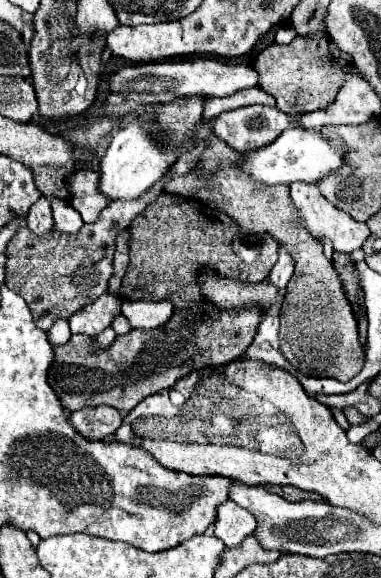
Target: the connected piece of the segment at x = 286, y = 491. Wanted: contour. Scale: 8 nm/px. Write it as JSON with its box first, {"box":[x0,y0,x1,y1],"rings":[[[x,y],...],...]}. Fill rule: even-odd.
{"box":[266,485,322,501],"rings":[[[266,485],[266,489],[270,493],[276,493],[280,497],[284,497],[286,501],[302,501],[302,499],[312,499],[312,501],[322,501],[322,497],[318,493],[308,493],[296,487],[276,487],[276,485]]]}

